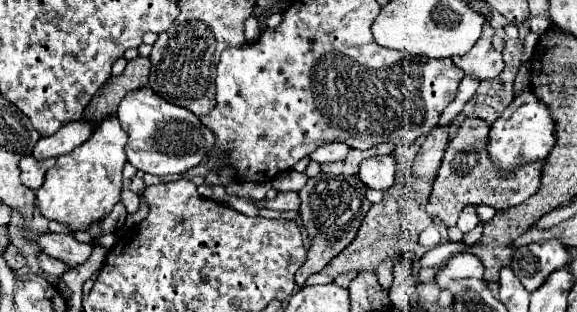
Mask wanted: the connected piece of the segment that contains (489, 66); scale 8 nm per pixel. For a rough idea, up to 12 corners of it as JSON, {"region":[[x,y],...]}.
{"region":[[486,22],[468,53],[451,59],[466,75],[488,81],[504,69]]}

